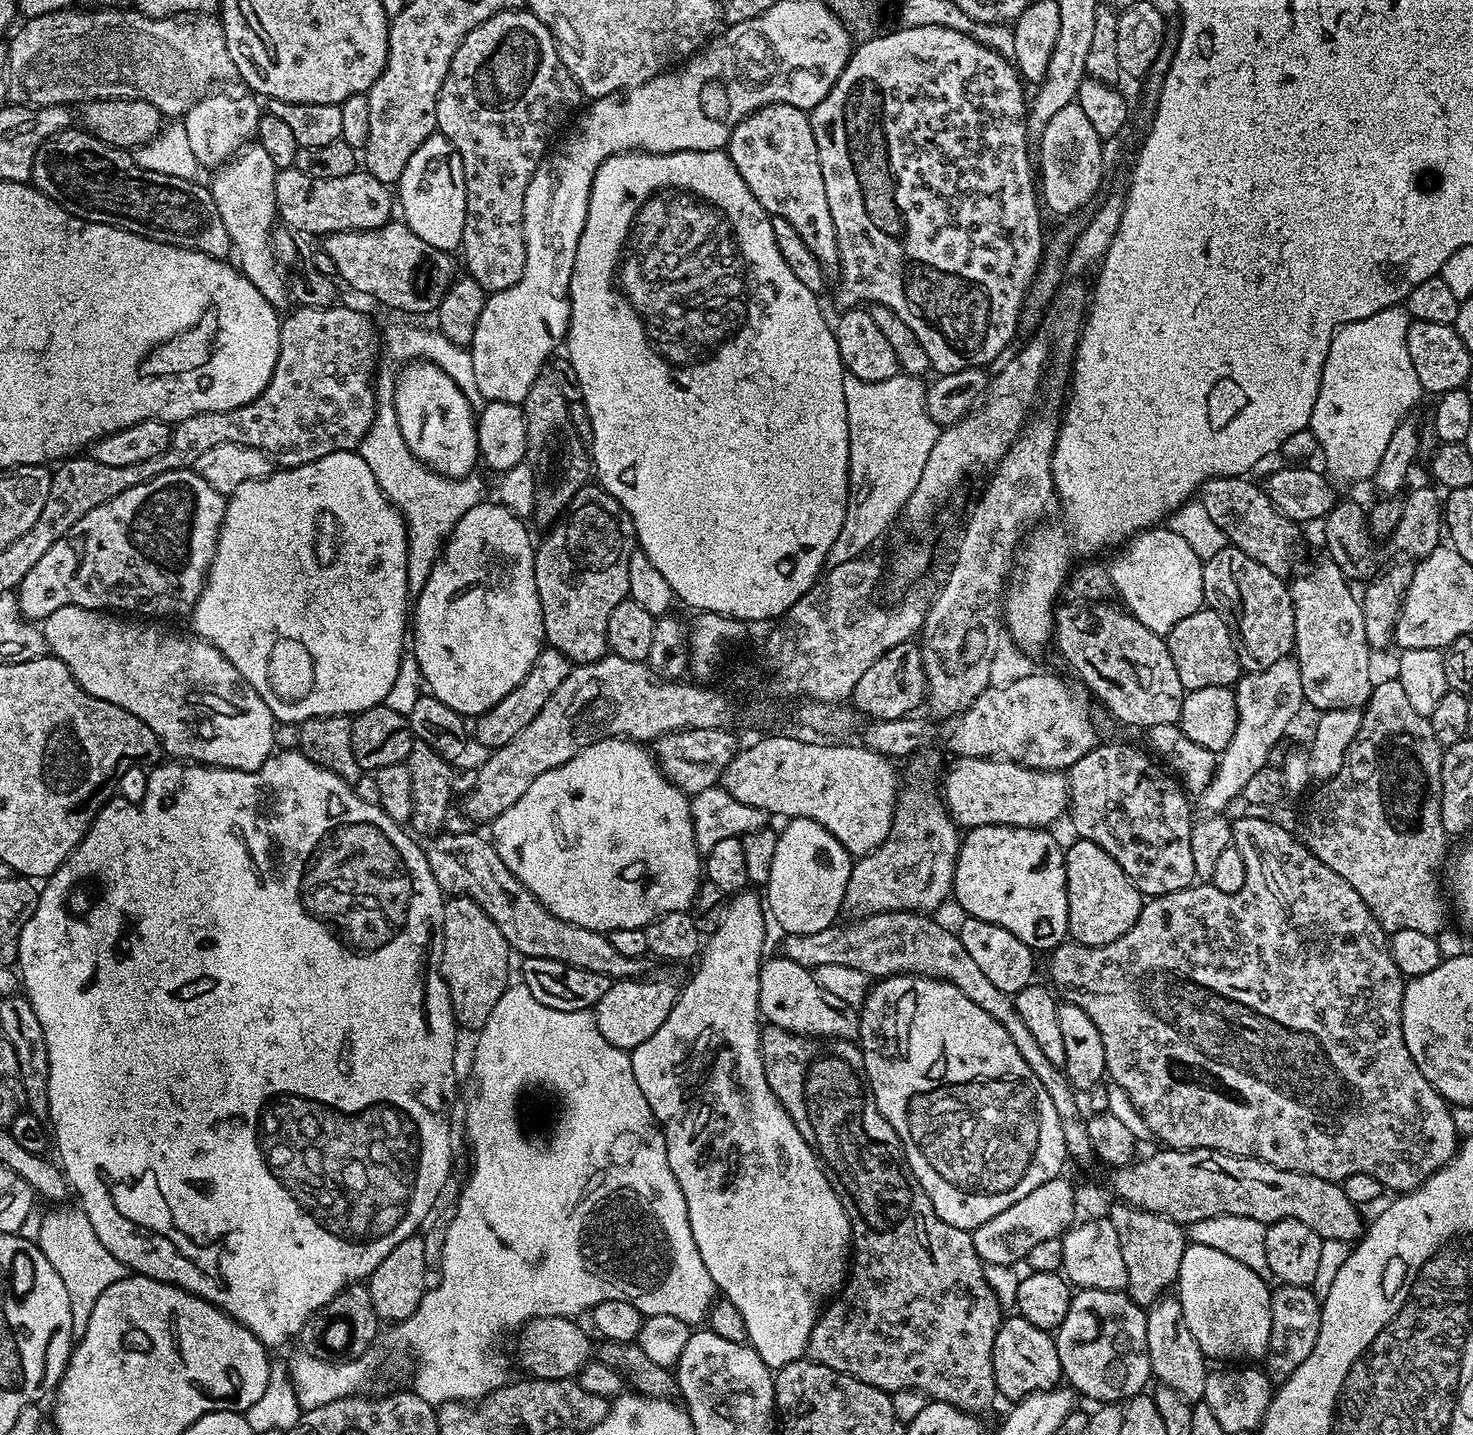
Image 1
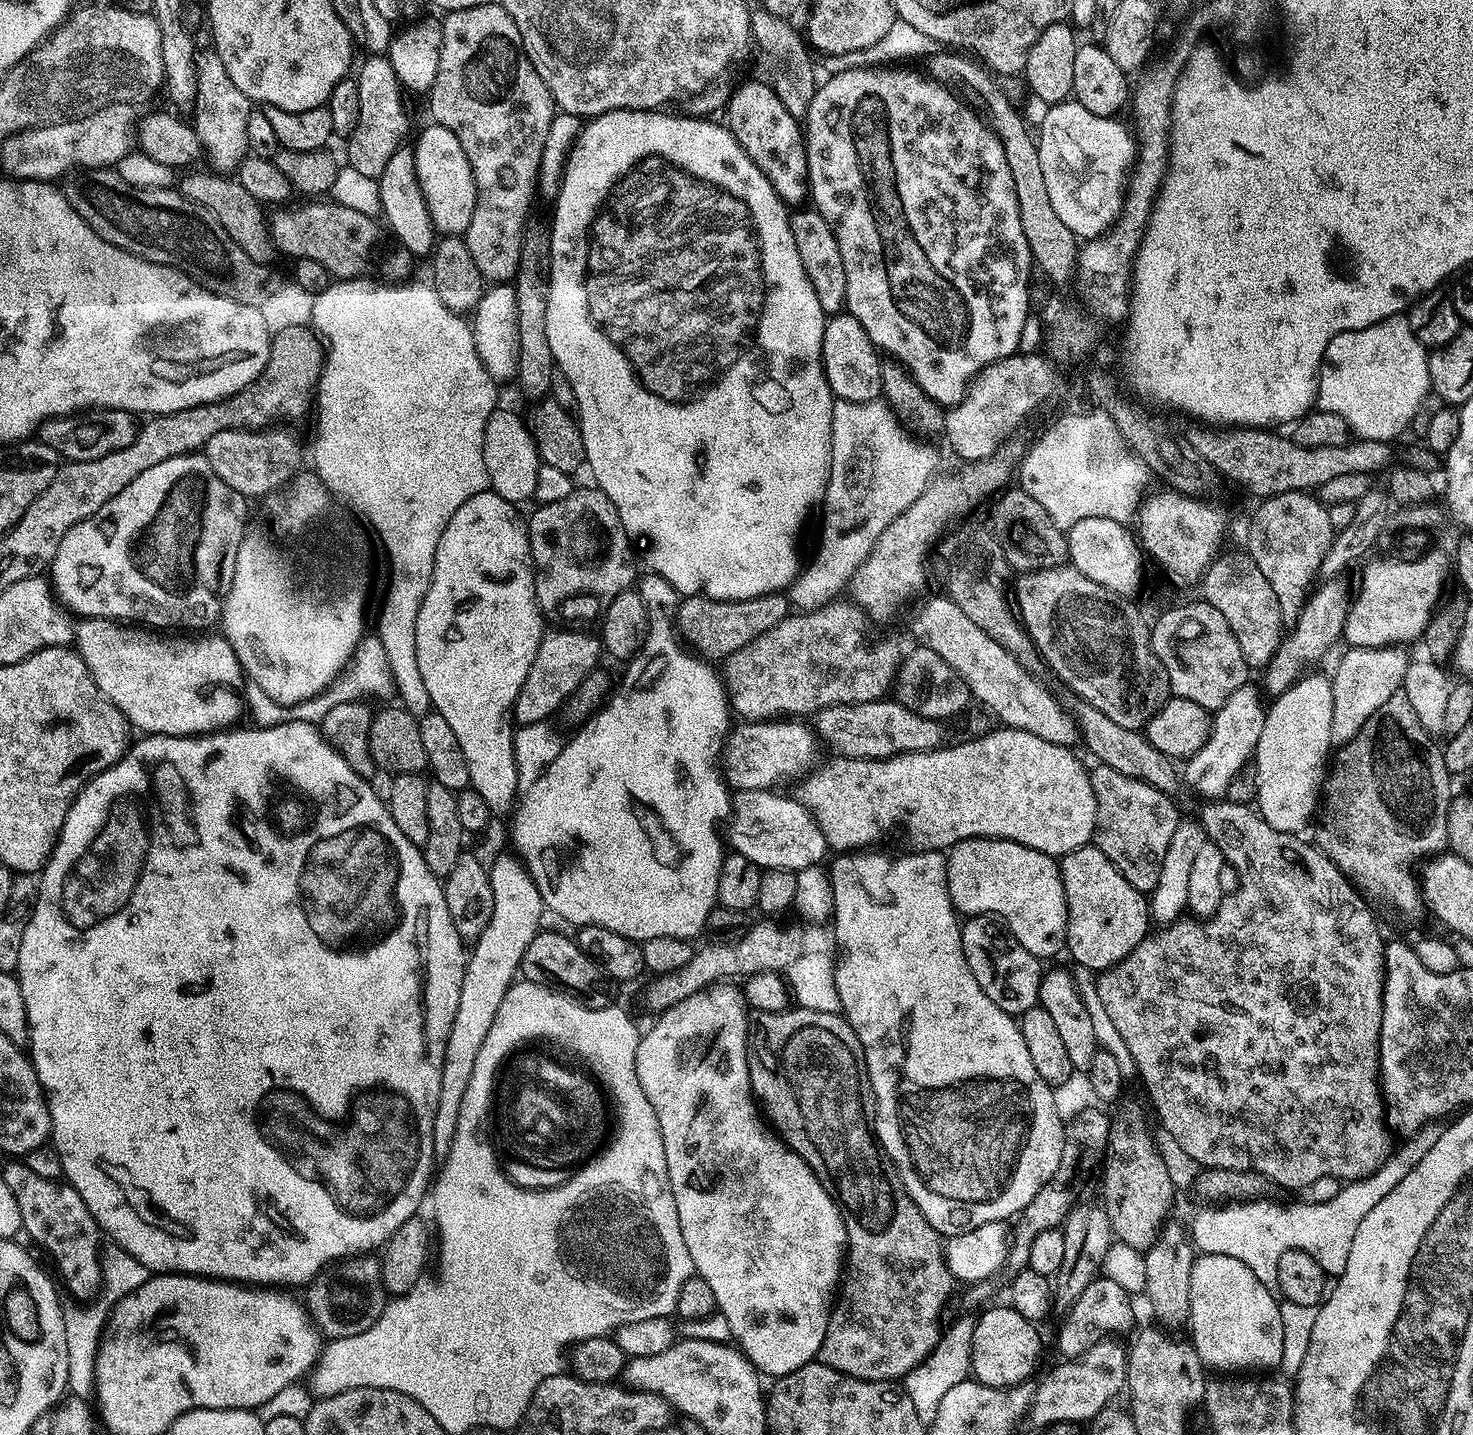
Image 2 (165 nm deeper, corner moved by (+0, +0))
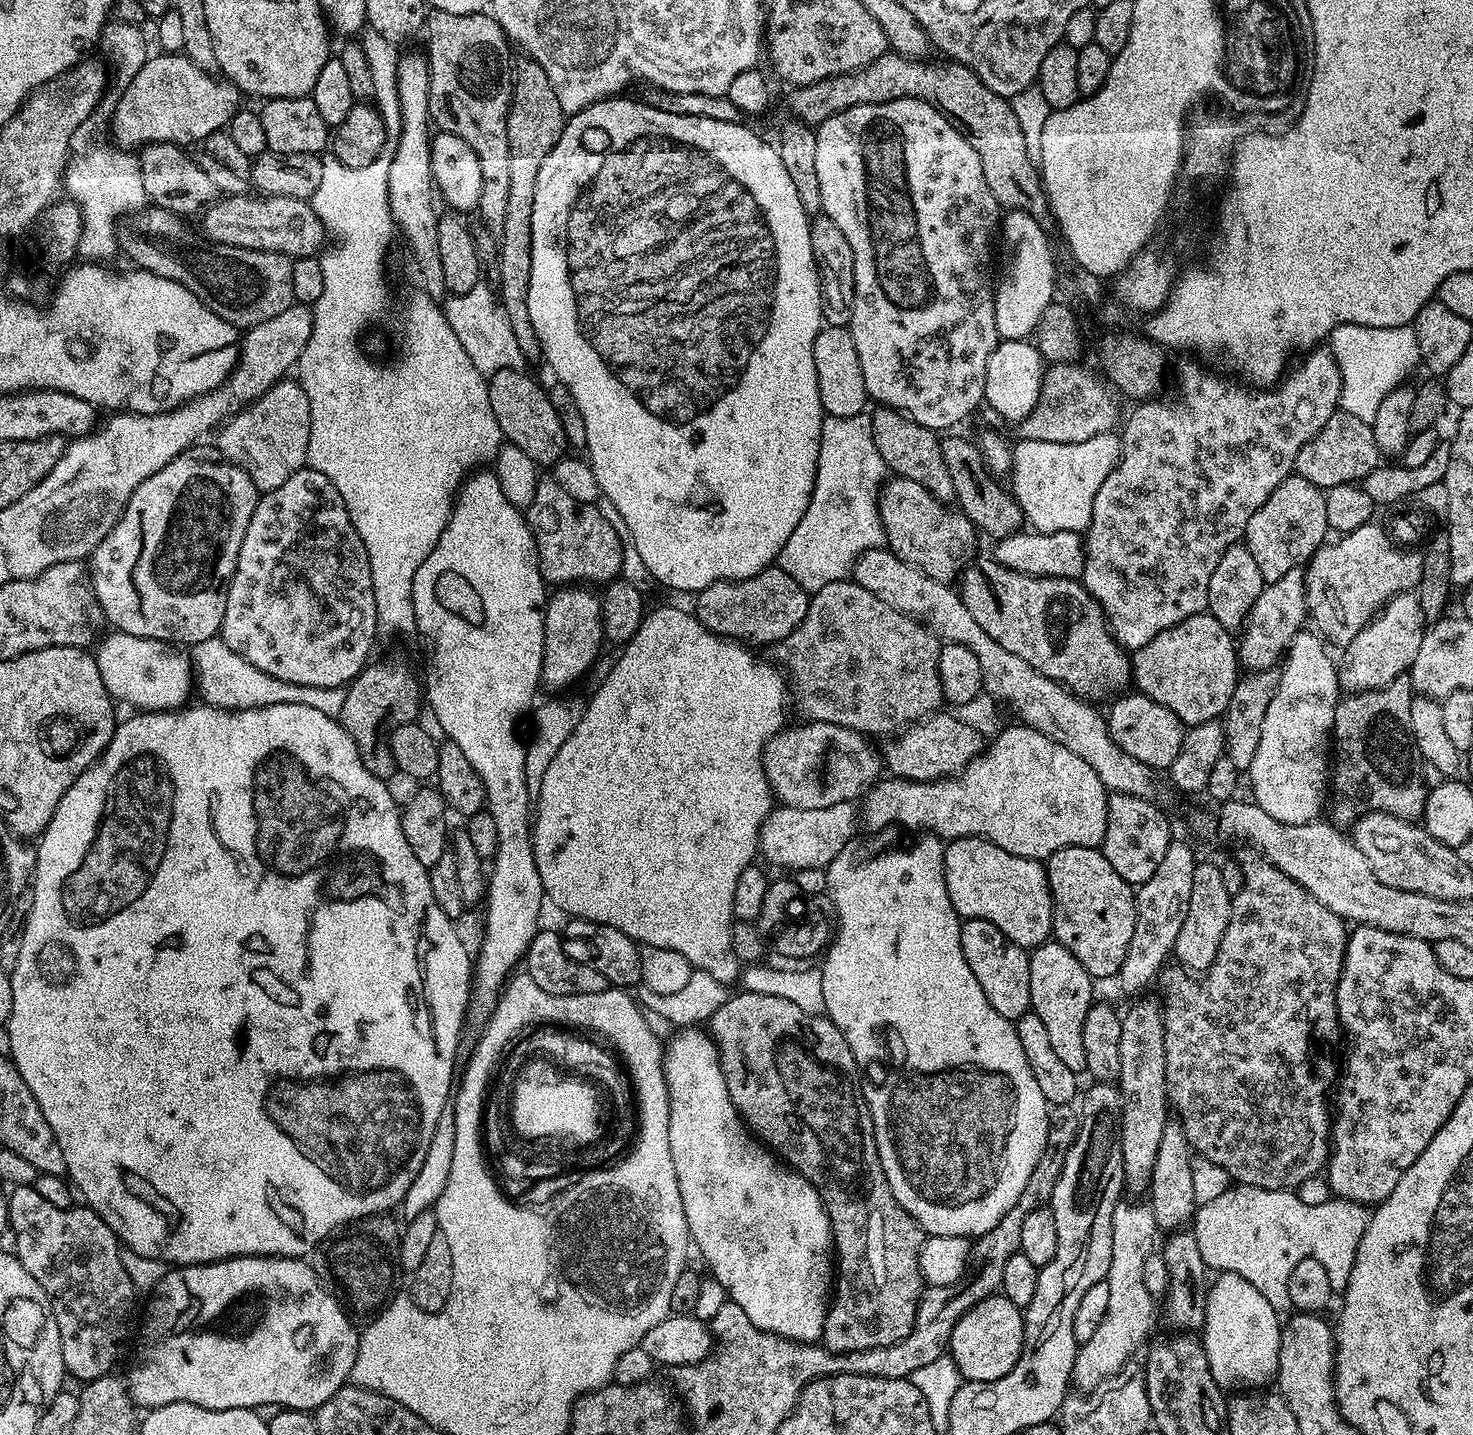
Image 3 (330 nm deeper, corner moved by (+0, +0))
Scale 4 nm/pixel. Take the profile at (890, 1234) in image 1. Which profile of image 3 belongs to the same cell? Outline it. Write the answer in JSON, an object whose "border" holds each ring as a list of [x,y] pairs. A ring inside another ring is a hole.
{"border":[[[743,990],[738,994],[729,995],[725,1002],[706,1022],[707,1031],[716,1044],[720,1055],[722,1074],[726,1078],[726,1090],[730,1090],[730,1102],[738,1110],[738,1114],[748,1125],[749,1132],[767,1146],[783,1163],[801,1172],[816,1188],[815,1195],[822,1198],[825,1210],[828,1211],[828,1220],[832,1223],[832,1239],[834,1252],[838,1257],[838,1271],[834,1276],[834,1295],[831,1297],[828,1313],[824,1319],[824,1334],[822,1343],[831,1352],[857,1352],[858,1350],[874,1350],[882,1346],[890,1346],[902,1342],[910,1334],[916,1321],[921,1295],[926,1287],[923,1276],[920,1275],[920,1251],[926,1239],[926,1233],[919,1222],[896,1201],[890,1190],[890,1182],[886,1182],[886,1174],[882,1170],[882,1162],[878,1158],[876,1135],[872,1125],[872,1115],[868,1109],[868,1098],[862,1084],[862,1069],[856,1063],[854,1054],[846,1042],[846,1038],[834,1026],[827,1015],[811,1016],[806,1014],[794,1002],[786,1002],[786,998],[774,998],[770,994],[754,994]]]}

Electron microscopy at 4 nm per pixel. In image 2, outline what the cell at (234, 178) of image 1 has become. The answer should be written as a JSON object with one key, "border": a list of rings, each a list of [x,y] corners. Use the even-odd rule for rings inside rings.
{"border":[[[215,50],[199,53],[196,77],[196,103],[194,105],[196,120],[194,119],[194,127],[200,139],[203,155],[206,160],[208,156],[209,162],[213,164],[209,165],[217,173],[235,173],[240,164],[243,163],[244,157],[249,155],[248,139],[246,138],[246,118],[250,118],[250,114],[254,111],[253,101],[248,100],[246,94],[242,94],[242,90],[238,90],[238,86],[234,86],[234,82],[230,82],[230,74],[226,74],[226,66],[222,66],[222,58],[218,58]]]}

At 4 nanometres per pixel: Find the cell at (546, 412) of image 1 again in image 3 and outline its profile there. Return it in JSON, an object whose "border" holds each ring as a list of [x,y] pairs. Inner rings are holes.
{"border":[[[521,55],[512,65],[512,101],[506,118],[506,142],[510,142],[510,194],[506,205],[506,222],[498,233],[500,253],[496,256],[496,276],[500,279],[498,303],[510,318],[510,330],[518,338],[525,361],[540,360],[540,339],[530,322],[528,290],[530,288],[530,258],[532,257],[532,231],[530,218],[534,218],[534,190],[538,186],[538,170],[546,162],[546,154],[558,142],[564,129],[566,114],[546,78],[546,70],[530,57]]]}

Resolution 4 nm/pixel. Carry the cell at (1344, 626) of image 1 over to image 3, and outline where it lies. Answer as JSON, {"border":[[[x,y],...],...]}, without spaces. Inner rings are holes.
{"border":[[[1293,474],[1287,476],[1272,491],[1270,498],[1266,498],[1266,502],[1258,506],[1258,510],[1254,510],[1244,531],[1242,543],[1254,557],[1254,563],[1257,564],[1265,585],[1285,577],[1293,565],[1299,565],[1305,558],[1310,558],[1325,543],[1324,535],[1329,535],[1330,529],[1326,522],[1324,494],[1325,489]]]}

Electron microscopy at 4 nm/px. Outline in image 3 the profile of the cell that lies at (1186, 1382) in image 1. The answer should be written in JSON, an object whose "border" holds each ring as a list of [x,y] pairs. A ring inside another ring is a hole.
{"border":[[[1169,1118],[1166,1128],[1162,1130],[1158,1158],[1154,1158],[1152,1179],[1146,1185],[1146,1191],[1148,1191],[1146,1200],[1156,1219],[1156,1227],[1161,1233],[1171,1234],[1183,1229],[1196,1215],[1198,1205],[1194,1198],[1193,1155],[1192,1148],[1186,1138],[1186,1130],[1182,1130],[1179,1120]]]}

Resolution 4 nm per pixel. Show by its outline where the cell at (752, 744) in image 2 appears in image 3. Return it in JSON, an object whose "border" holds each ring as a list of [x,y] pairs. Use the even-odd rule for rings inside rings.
{"border":[[[799,722],[791,728],[785,726],[764,745],[764,773],[772,787],[773,797],[785,808],[822,810],[838,806],[838,802],[856,802],[867,793],[882,776],[882,752],[875,748],[865,733],[830,722]]]}

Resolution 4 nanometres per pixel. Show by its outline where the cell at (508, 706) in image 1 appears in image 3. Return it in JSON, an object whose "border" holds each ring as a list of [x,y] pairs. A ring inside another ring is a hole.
{"border":[[[564,586],[547,597],[544,605],[544,653],[542,654],[541,685],[546,689],[560,694],[563,688],[576,684],[591,668],[592,663],[600,656],[600,644],[605,643],[604,623],[600,613],[600,596],[592,593],[588,586]]]}

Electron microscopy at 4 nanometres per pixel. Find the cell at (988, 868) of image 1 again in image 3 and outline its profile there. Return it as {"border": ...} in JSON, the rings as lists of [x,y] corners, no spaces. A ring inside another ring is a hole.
{"border":[[[967,836],[945,847],[944,881],[956,915],[964,920],[990,922],[1025,950],[1038,947],[1052,936],[1052,895],[1041,861],[1010,854],[981,836]]]}

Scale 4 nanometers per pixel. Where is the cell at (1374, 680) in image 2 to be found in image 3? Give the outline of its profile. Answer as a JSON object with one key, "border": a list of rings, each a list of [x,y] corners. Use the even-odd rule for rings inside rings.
{"border":[[[1410,591],[1392,597],[1366,627],[1354,634],[1350,643],[1343,645],[1344,661],[1338,664],[1341,689],[1348,694],[1369,692],[1384,688],[1394,682],[1394,678],[1405,675],[1418,655],[1418,646],[1422,646],[1425,631],[1426,621],[1419,595]]]}

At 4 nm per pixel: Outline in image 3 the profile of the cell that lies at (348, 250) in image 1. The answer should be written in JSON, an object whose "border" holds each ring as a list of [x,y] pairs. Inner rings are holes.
{"border":[[[263,194],[224,196],[207,205],[200,218],[199,231],[213,245],[225,244],[259,252],[281,252],[289,258],[316,256],[325,247],[325,226],[307,200]]]}

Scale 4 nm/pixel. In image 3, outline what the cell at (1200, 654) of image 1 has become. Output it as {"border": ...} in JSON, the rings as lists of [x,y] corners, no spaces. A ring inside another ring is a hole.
{"border":[[[1207,610],[1178,622],[1178,626],[1170,626],[1170,630],[1162,630],[1158,638],[1150,638],[1146,646],[1135,649],[1131,653],[1135,691],[1158,702],[1158,706],[1166,706],[1166,710],[1170,710],[1170,714],[1177,716],[1185,726],[1205,724],[1211,720],[1219,721],[1225,715],[1242,672],[1237,657],[1238,644],[1234,636],[1232,640],[1232,636],[1230,629],[1222,626],[1222,622],[1218,622],[1218,618],[1214,618]]]}

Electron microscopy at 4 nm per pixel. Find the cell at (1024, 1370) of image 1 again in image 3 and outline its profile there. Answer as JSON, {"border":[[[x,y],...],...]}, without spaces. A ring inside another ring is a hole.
{"border":[[[1003,1294],[978,1302],[954,1326],[948,1343],[952,1361],[958,1366],[961,1377],[968,1382],[994,1382],[1018,1362],[1024,1345],[1024,1313]]]}

